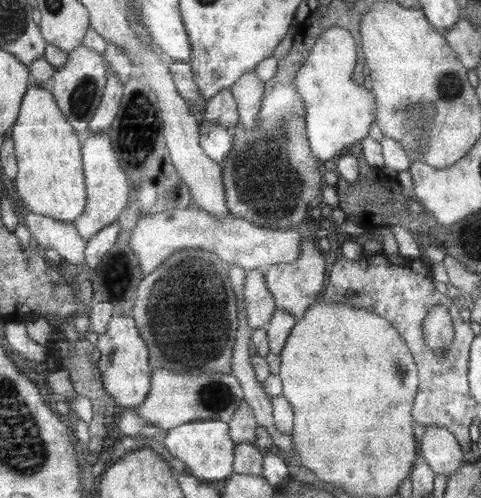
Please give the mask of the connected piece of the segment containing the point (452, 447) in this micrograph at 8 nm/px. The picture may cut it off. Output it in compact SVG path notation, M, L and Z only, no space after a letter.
M428 425L421 436L420 452L430 469L438 476L449 478L463 464L463 450L448 429Z

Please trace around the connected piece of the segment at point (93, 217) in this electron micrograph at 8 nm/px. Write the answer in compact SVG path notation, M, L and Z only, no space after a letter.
M92 132L85 140L83 152L88 184L88 208L74 223L82 238L88 242L108 225L116 222L120 218L118 214L126 210L126 206L130 204L130 184L120 156L116 156L118 152L109 134L98 135Z

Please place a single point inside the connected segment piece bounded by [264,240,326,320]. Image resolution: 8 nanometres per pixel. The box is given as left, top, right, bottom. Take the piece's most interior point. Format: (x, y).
(295, 286)

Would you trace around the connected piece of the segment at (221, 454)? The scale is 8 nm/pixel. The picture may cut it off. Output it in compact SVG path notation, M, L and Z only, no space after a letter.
M221 420L195 421L183 424L182 427L168 431L164 440L167 450L182 460L192 476L204 479L220 481L232 474L232 450L234 441L228 436L228 425Z

